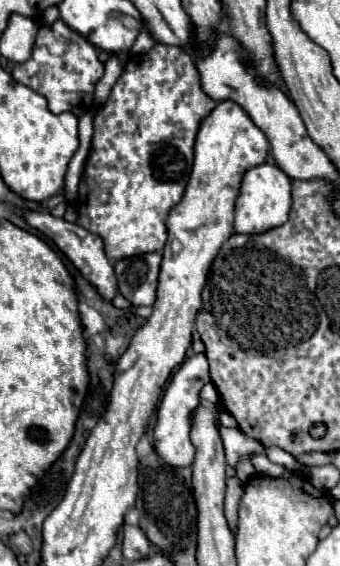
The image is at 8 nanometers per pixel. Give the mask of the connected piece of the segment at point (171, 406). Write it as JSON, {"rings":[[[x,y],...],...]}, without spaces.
{"rings":[[[194,354],[186,358],[186,362],[172,376],[170,386],[166,388],[160,406],[158,406],[158,422],[154,428],[154,448],[164,464],[172,464],[174,468],[184,468],[194,462],[194,446],[190,442],[190,412],[200,404],[200,388],[210,382],[208,360],[204,354]]]}

